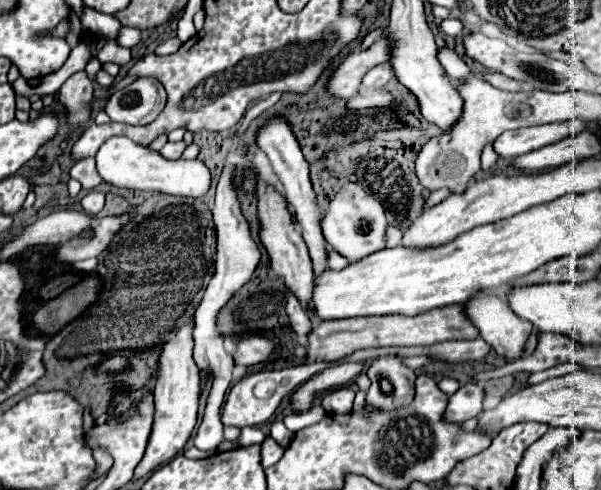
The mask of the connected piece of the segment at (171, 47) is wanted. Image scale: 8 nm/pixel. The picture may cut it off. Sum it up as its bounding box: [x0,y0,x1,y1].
[156,36,182,56]

